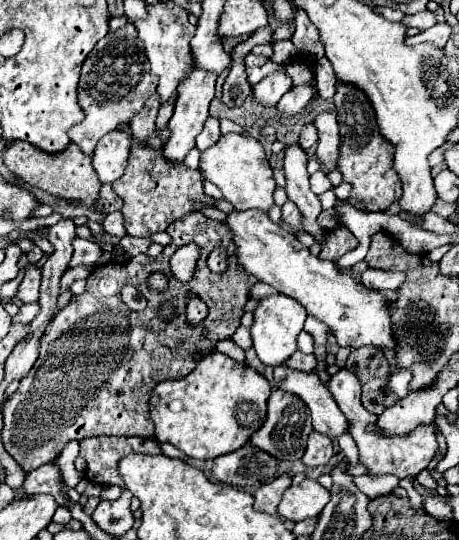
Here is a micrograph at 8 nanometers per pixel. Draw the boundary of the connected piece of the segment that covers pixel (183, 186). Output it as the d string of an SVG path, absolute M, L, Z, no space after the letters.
M132 139L126 173L112 183L112 189L124 199L122 215L126 221L126 231L134 237L150 237L152 233L166 231L170 223L196 211L194 203L208 207L216 205L216 201L204 193L202 175L196 169L188 169L182 161L168 161L162 149L152 149L146 141L136 139Z

